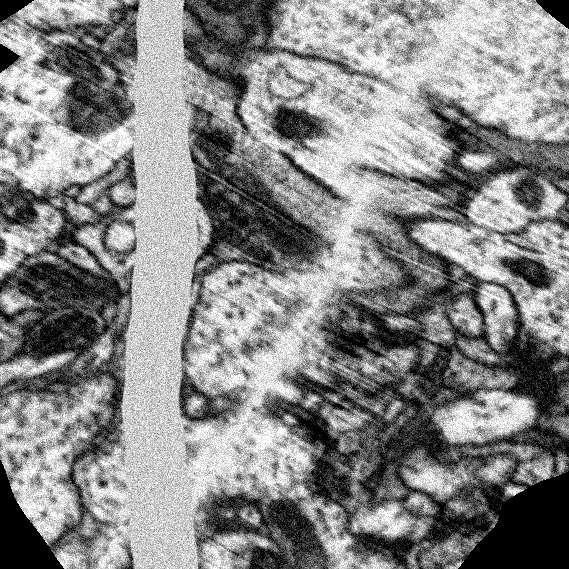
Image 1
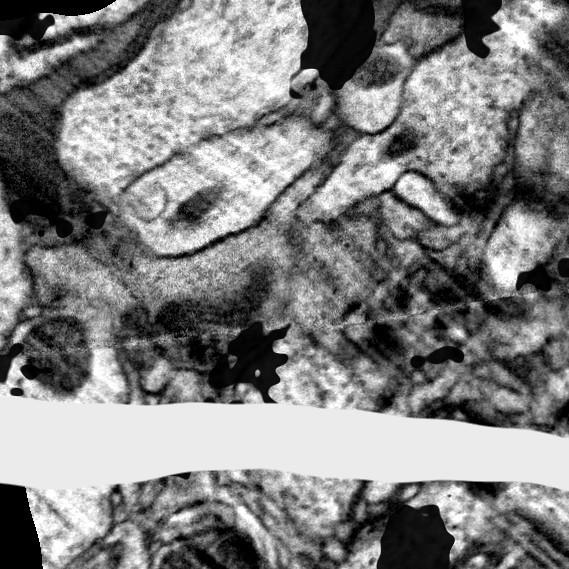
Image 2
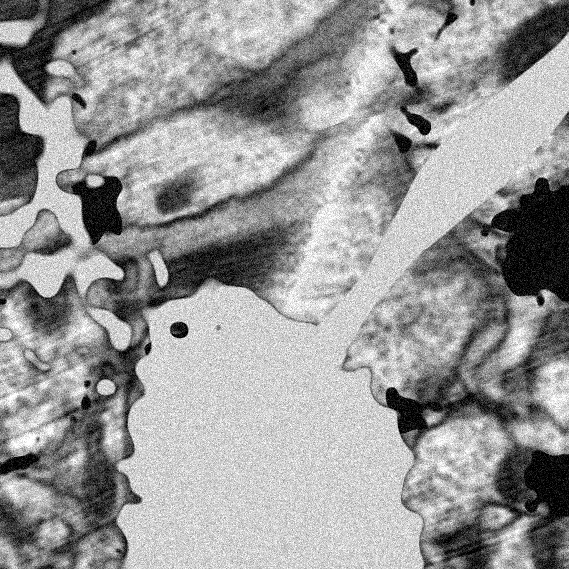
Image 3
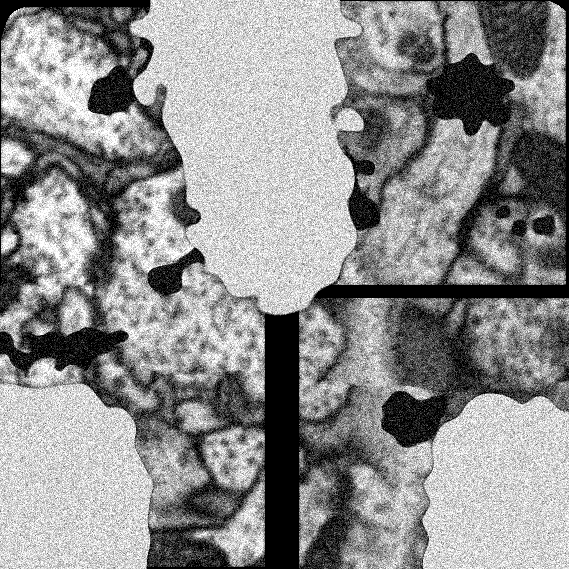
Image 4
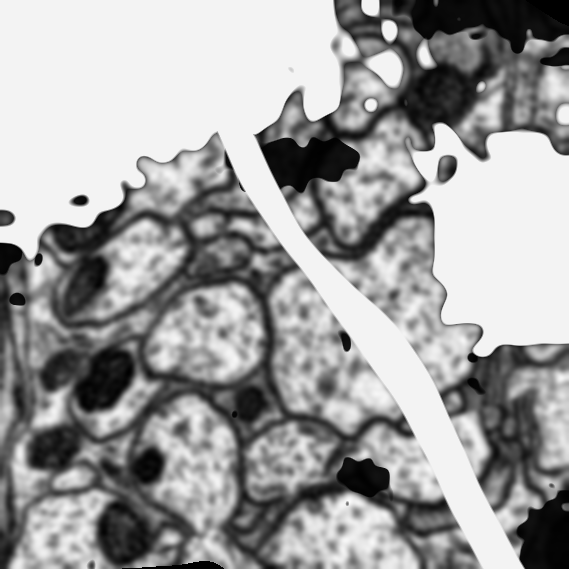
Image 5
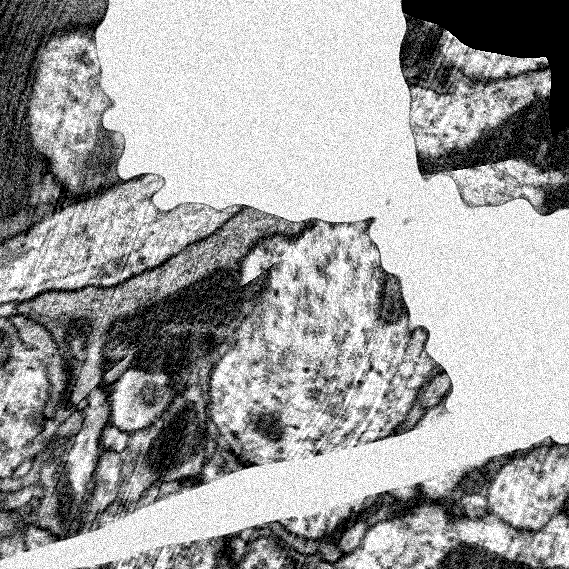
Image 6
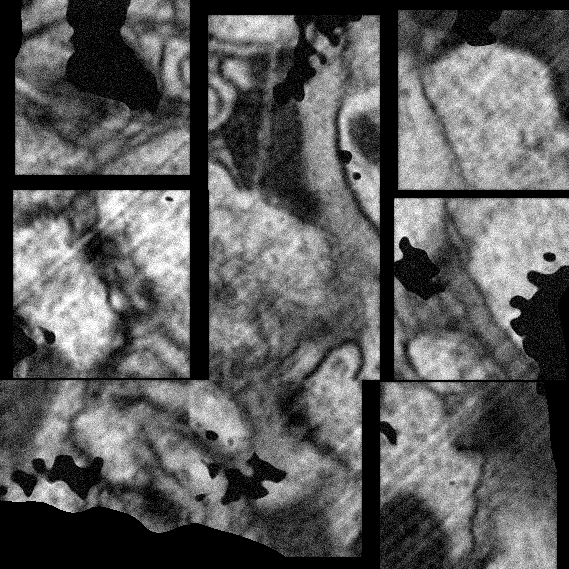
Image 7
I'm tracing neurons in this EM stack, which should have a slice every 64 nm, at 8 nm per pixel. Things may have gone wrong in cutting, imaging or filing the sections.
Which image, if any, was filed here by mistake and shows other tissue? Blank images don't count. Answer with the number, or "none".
5

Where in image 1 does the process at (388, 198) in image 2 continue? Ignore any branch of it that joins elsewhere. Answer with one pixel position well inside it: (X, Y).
(465, 317)

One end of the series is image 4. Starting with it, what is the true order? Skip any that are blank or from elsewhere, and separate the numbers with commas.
4, 6, 3, 7, 1, 2

